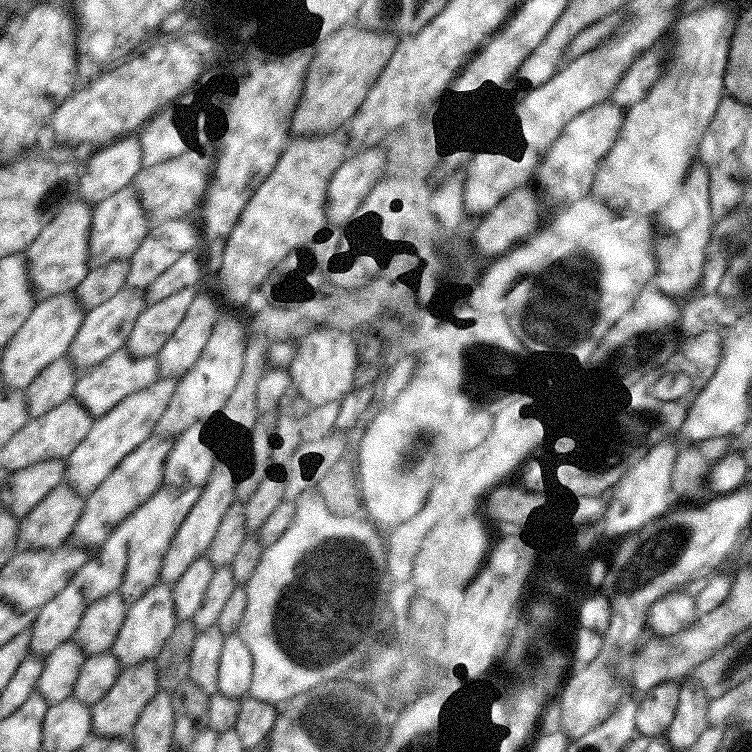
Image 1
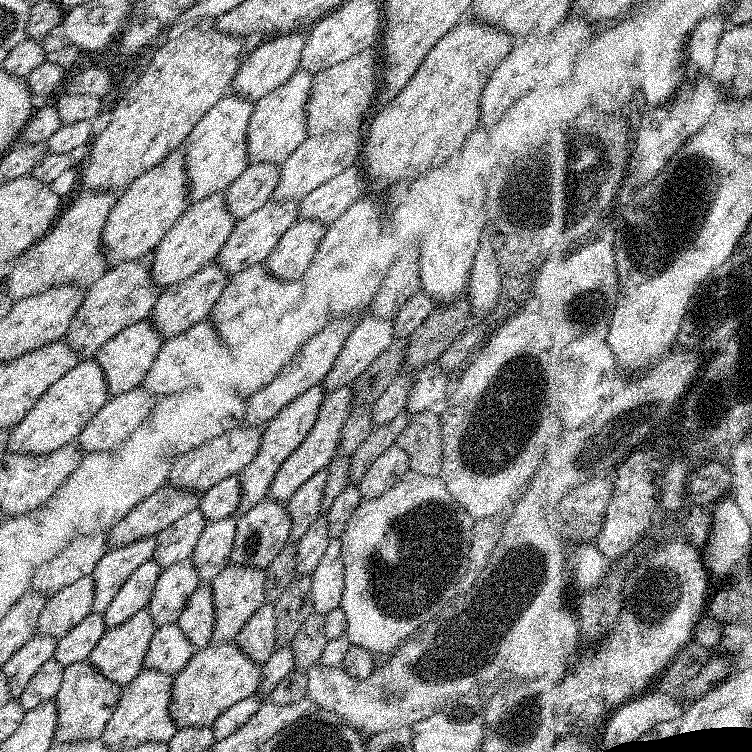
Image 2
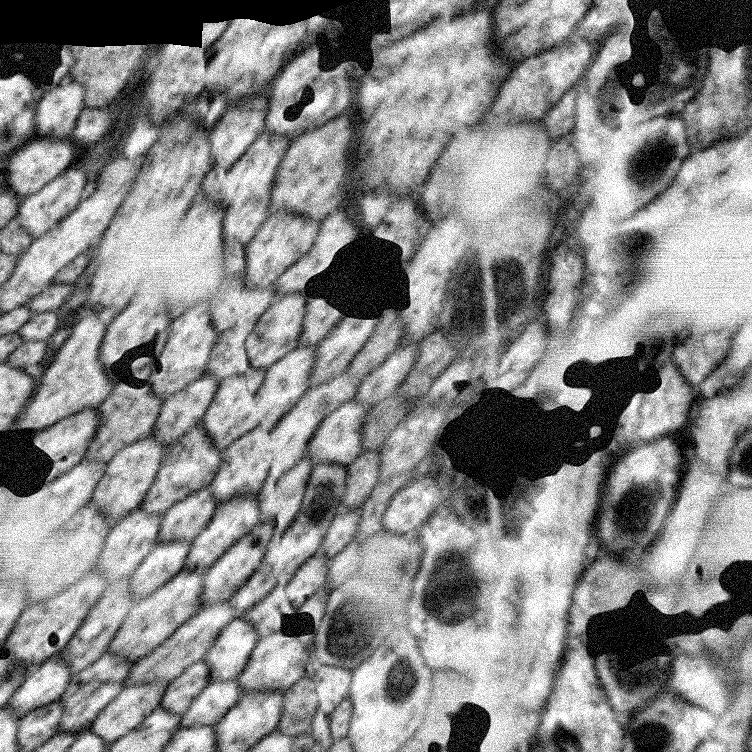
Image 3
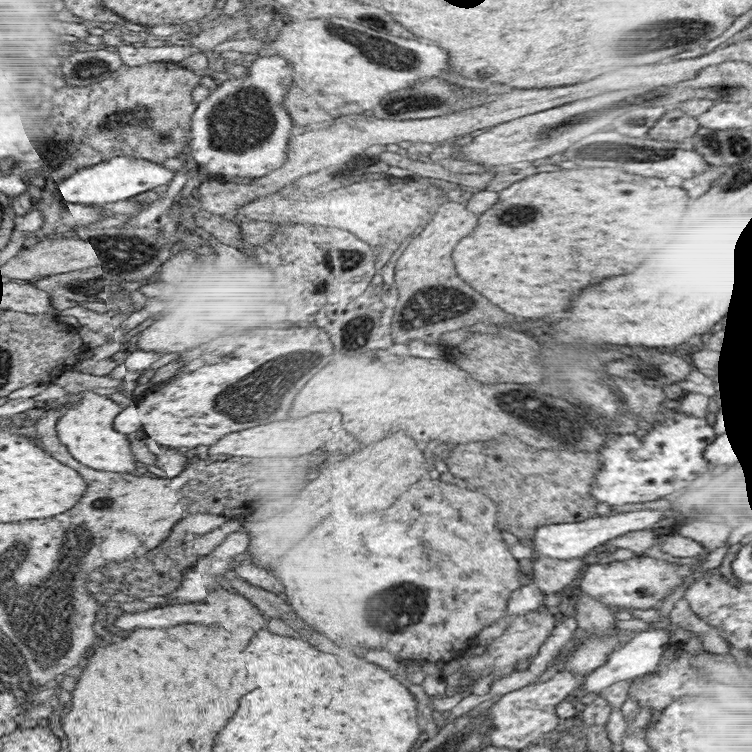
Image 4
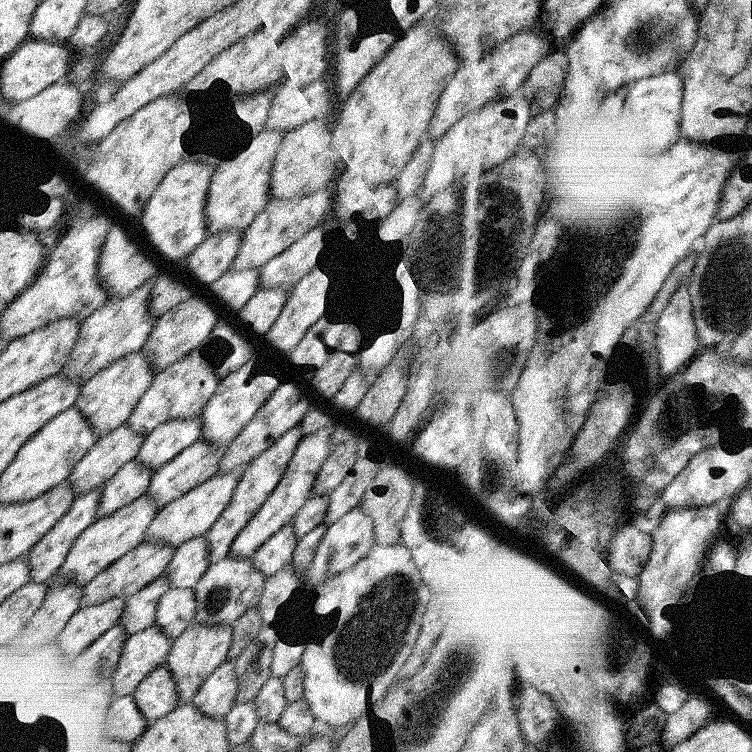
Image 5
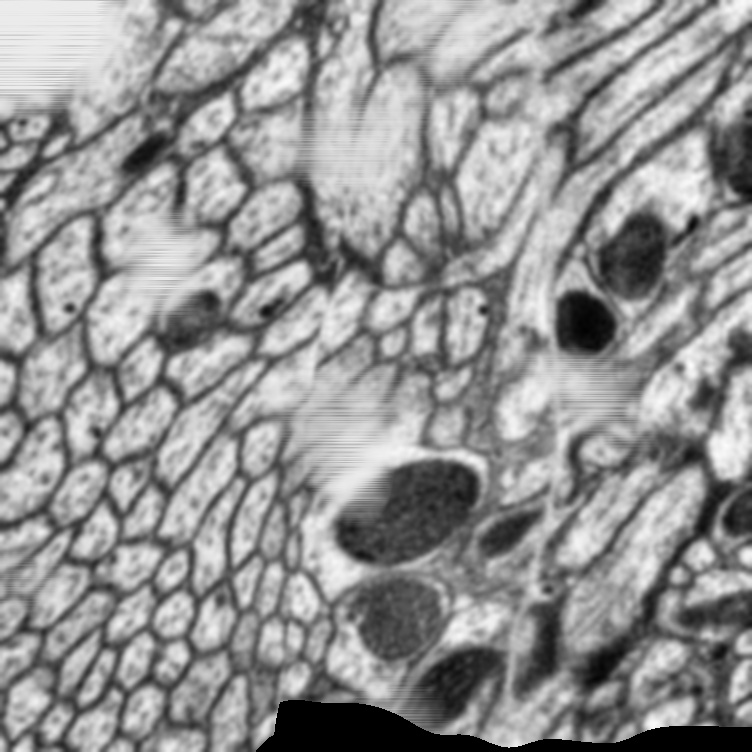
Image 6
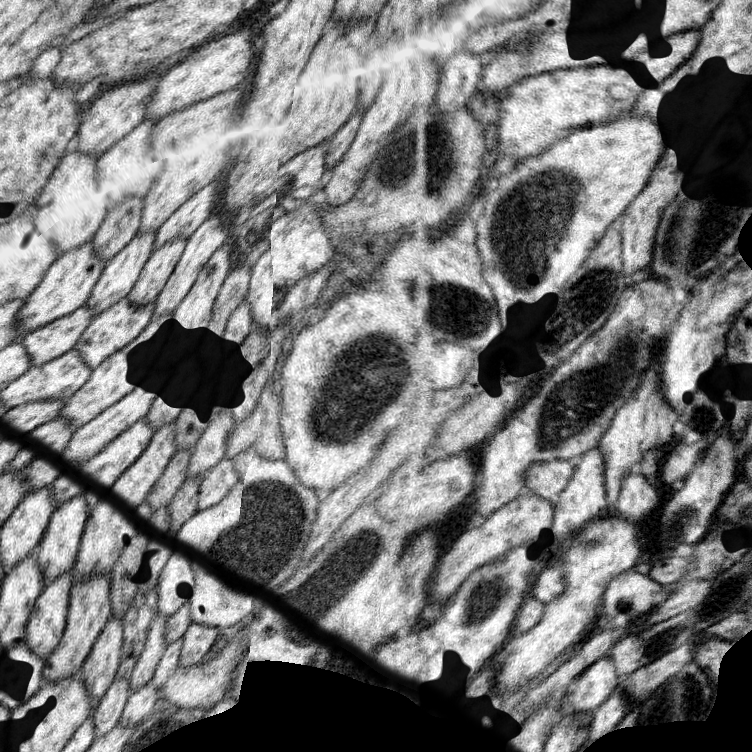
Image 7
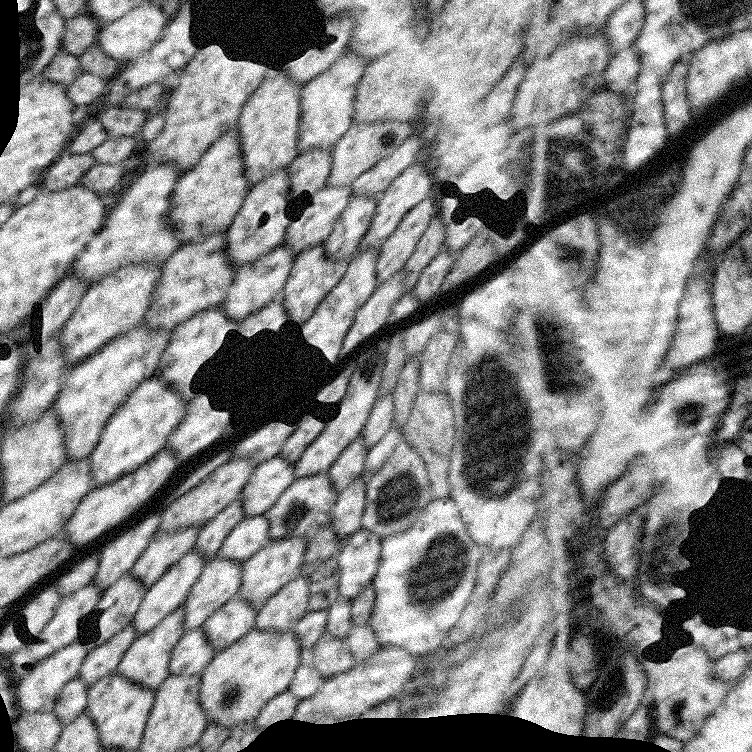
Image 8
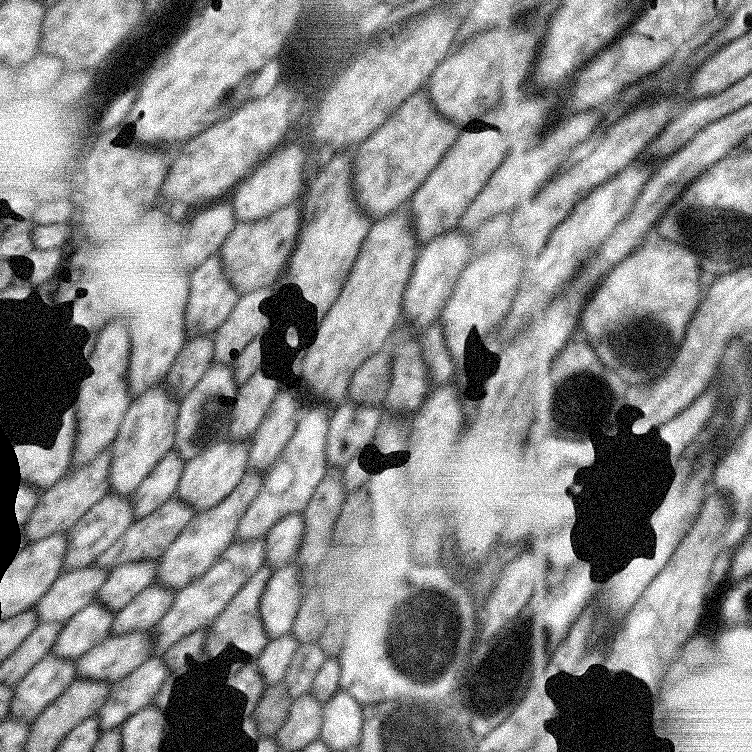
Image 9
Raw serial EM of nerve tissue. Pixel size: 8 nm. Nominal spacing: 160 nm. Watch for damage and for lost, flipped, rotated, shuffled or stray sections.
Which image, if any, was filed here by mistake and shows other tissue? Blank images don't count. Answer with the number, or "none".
4

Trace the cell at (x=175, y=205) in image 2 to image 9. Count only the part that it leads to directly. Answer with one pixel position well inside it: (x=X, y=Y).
(x=103, y=395)

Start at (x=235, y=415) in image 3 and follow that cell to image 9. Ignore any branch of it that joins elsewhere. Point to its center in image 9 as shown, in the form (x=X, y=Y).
(x=209, y=480)

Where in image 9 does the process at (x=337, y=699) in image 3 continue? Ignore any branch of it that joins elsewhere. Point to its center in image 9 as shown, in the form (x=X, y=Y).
(x=342, y=721)

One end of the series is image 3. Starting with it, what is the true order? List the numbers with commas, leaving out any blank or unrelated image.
3, 8, 5, 2, 7, 1, 6, 9

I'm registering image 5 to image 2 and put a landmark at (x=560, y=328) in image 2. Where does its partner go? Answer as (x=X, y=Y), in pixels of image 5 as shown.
(x=480, y=434)

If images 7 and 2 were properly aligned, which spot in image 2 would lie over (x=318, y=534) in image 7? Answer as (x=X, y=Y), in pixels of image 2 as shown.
(x=481, y=551)

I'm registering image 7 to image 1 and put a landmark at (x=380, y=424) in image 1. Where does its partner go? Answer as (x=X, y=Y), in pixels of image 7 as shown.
(x=320, y=353)

